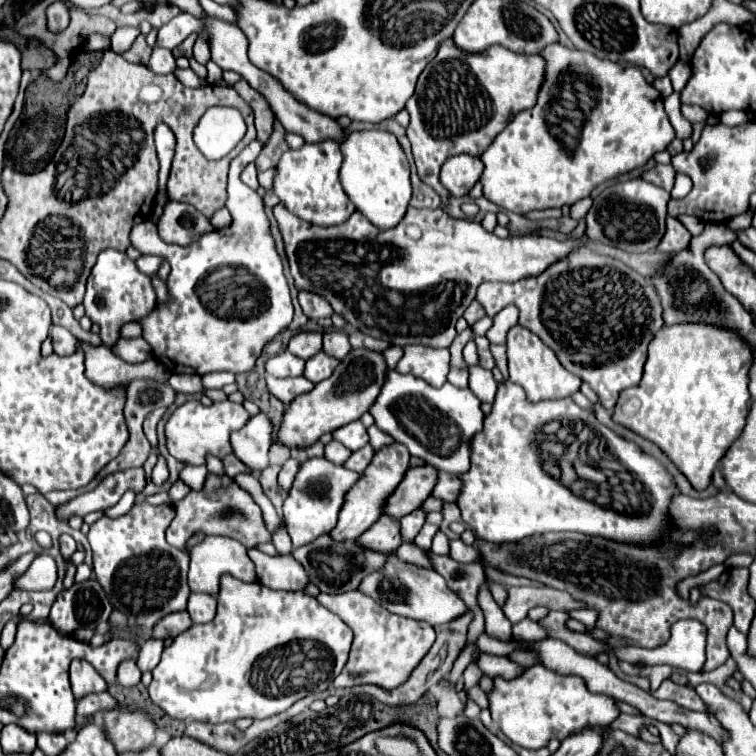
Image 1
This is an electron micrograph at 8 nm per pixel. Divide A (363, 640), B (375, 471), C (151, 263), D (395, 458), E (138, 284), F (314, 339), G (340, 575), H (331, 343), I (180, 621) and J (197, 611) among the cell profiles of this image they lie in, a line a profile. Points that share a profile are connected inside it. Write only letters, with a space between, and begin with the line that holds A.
A
B D
C
E
F
G
H
I
J

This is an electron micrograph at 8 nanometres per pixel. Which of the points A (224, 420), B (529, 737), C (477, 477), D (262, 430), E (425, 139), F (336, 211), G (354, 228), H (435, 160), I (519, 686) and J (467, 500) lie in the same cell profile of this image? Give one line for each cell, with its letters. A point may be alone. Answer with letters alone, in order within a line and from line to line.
A
B I
C J
D
E H
F
G

